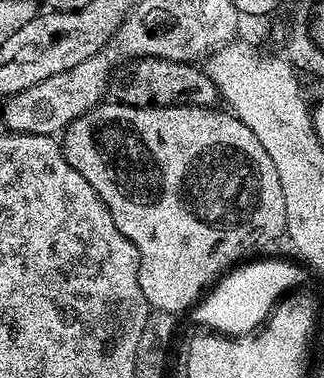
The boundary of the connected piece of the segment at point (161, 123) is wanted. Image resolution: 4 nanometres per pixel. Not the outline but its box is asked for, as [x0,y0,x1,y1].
[61,103,286,315]

